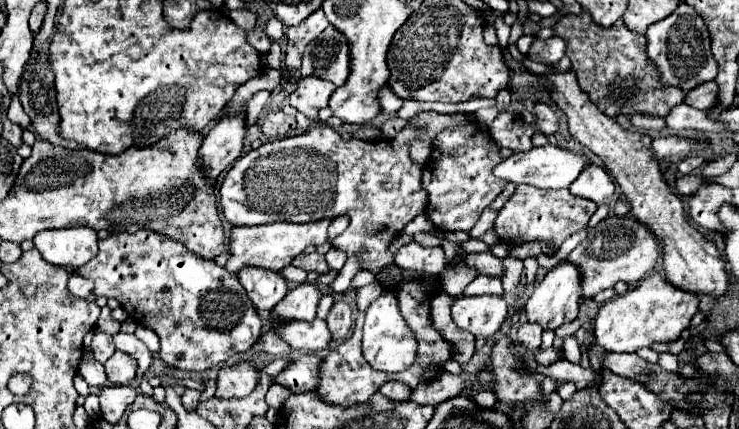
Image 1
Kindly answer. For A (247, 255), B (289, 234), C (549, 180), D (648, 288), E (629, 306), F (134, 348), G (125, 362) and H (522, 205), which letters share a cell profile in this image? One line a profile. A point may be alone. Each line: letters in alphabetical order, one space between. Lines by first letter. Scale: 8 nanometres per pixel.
A B
C
D E
F
G
H

